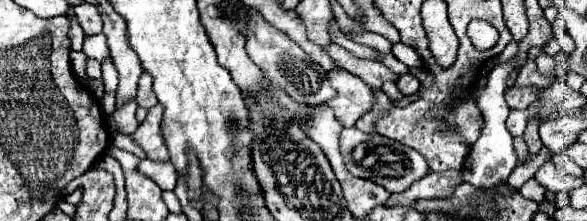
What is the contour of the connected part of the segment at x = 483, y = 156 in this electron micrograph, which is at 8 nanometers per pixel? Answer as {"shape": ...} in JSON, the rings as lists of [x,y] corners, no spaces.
{"shape":[[[514,55],[506,63],[500,63],[498,67],[494,67],[488,75],[488,85],[484,89],[478,89],[476,105],[482,111],[484,127],[480,131],[478,141],[470,147],[470,153],[468,153],[464,167],[462,167],[462,177],[466,183],[472,183],[480,189],[484,189],[484,187],[492,189],[492,187],[504,183],[508,179],[508,175],[512,173],[512,169],[518,165],[518,157],[516,157],[516,151],[512,145],[512,135],[508,133],[508,129],[504,125],[504,121],[510,113],[510,107],[504,101],[504,89],[506,89],[506,81],[516,71],[516,63],[518,63],[518,55]]]}

